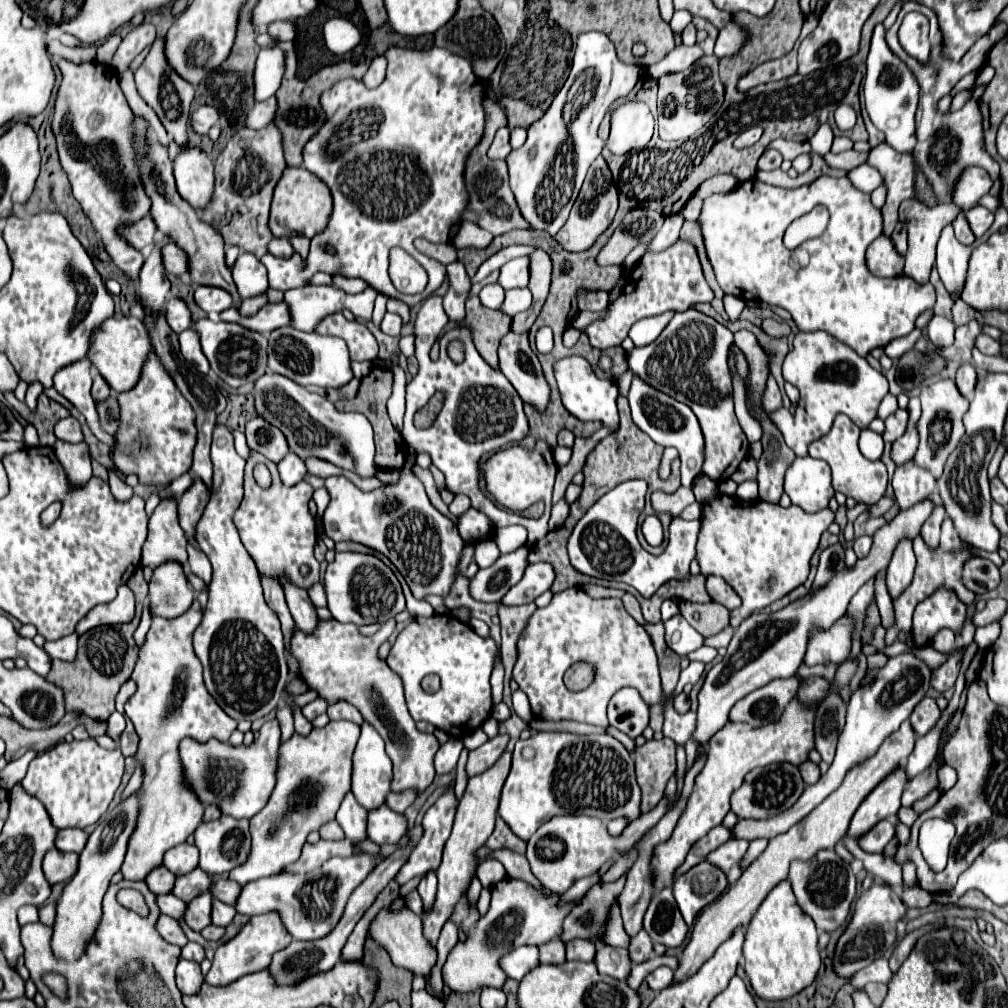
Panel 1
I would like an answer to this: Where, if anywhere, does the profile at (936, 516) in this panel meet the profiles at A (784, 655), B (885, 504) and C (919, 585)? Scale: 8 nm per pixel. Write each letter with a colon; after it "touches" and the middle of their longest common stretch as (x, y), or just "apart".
A: touches (926, 519)
B: apart
C: touches (939, 537)

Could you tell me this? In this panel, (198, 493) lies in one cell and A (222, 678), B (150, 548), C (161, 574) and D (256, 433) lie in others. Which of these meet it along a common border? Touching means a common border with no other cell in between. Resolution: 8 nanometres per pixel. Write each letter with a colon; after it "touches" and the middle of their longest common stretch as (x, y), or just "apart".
A: touches (201, 515)
B: touches (180, 524)
C: apart
D: apart

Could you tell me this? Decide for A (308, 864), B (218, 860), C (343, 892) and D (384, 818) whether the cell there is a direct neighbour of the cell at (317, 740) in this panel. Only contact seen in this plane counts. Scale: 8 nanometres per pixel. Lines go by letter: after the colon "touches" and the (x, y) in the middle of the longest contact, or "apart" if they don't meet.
A: touches (297, 859)
B: touches (247, 853)
C: touches (263, 877)
D: apart

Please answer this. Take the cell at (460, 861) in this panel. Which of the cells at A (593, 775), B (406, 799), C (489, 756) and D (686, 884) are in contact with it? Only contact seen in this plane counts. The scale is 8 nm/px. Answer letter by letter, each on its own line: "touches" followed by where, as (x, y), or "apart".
A: touches (504, 783)
B: apart
C: touches (489, 767)
D: apart

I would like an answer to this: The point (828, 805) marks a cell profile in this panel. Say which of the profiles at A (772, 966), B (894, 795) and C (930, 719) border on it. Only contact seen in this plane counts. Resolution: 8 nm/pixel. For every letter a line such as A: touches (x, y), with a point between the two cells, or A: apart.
A: touches (764, 899)
B: touches (869, 794)
C: touches (913, 728)

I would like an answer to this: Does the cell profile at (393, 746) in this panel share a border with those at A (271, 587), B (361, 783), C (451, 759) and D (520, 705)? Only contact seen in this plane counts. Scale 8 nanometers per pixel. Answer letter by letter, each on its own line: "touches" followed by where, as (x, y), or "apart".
A: touches (290, 636)
B: touches (385, 750)
C: touches (433, 760)
D: apart

